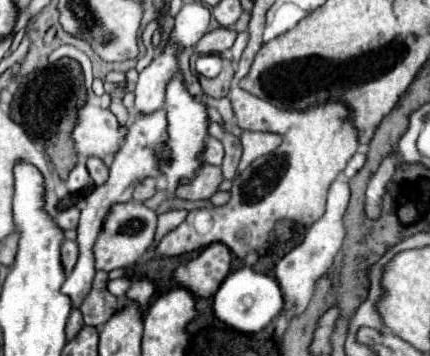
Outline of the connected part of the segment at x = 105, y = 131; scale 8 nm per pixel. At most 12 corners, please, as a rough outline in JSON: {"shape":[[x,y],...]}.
{"shape":[[100,97],[77,110],[81,158],[113,156],[127,132]]}

